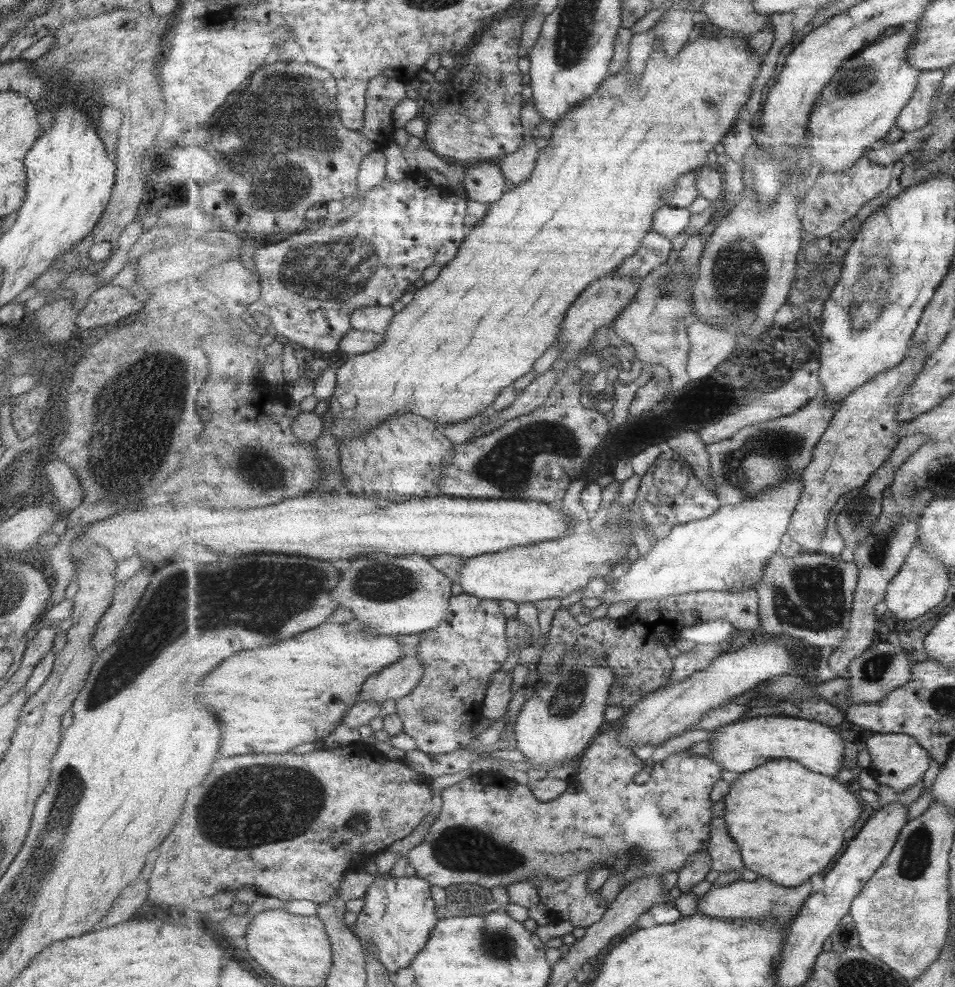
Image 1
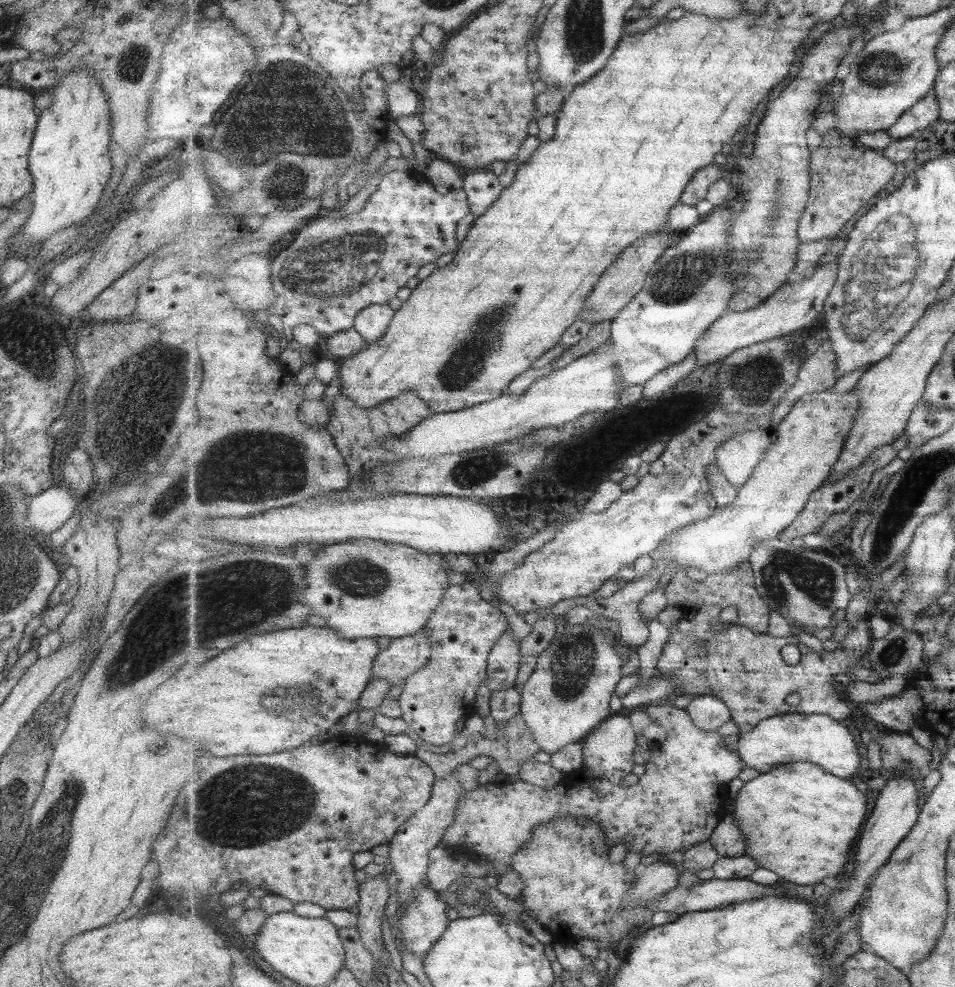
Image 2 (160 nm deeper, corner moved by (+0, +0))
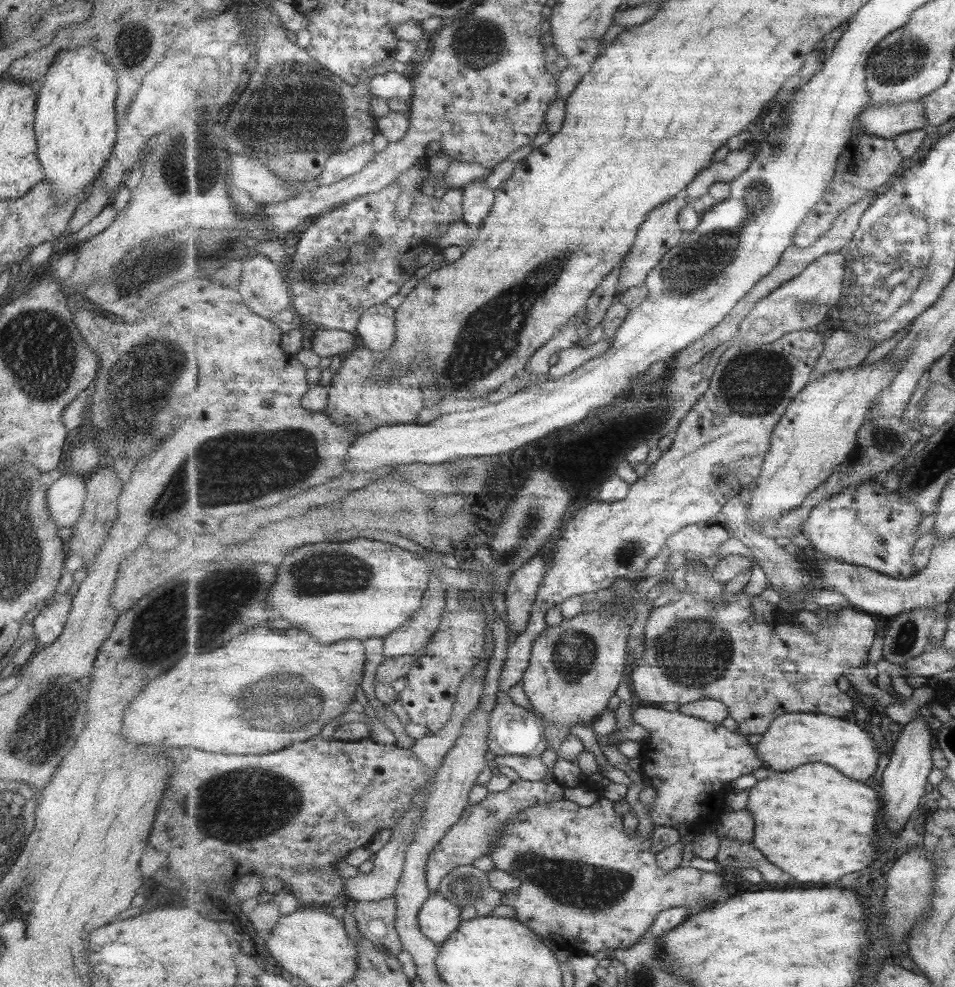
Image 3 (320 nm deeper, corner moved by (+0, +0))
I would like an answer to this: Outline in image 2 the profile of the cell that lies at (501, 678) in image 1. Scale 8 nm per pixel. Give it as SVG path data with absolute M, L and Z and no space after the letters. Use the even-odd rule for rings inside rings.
M509 622L509 628L490 652L487 685L491 694L503 687L512 687L517 682L517 673L521 671L519 666L523 660L519 643ZM499 672L505 674L505 680L495 680Z

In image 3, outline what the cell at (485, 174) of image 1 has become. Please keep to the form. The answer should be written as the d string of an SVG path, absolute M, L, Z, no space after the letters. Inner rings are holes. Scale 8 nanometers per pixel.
M484 178L475 179L464 186L464 221L471 228L481 229L487 221L496 194L493 189L485 183Z

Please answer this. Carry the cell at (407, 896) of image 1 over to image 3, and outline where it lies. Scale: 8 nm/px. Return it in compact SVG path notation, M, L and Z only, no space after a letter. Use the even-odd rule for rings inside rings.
M433 892L420 912L419 926L423 934L435 944L444 944L461 927L461 909L447 897Z

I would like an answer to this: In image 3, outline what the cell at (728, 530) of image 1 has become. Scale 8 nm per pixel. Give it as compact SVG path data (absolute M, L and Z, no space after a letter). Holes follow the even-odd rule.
M889 354L868 365L825 373L810 381L794 398L786 415L775 427L766 464L763 465L761 477L755 481L757 486L752 490L748 514L751 523L779 520L787 512L797 510L810 492L830 479L835 468L846 463L858 446L858 432L866 423L876 400L906 364L891 358Z

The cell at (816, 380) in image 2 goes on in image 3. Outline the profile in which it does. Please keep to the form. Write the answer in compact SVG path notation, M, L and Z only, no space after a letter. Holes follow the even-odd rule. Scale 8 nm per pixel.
M839 328L826 338L826 347L812 372L812 380L825 373L863 365L875 346L876 342L871 339L852 335L847 329Z

